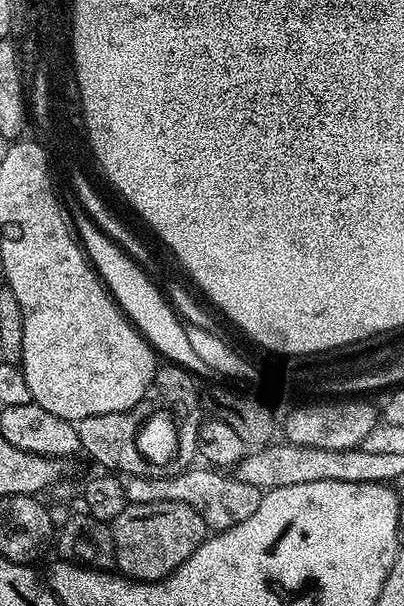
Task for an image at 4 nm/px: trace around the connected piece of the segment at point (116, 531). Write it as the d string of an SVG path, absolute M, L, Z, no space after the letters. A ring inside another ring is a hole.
M182 502L127 503L110 523L114 546L115 567L129 580L161 580L171 574L209 535L202 514Z

